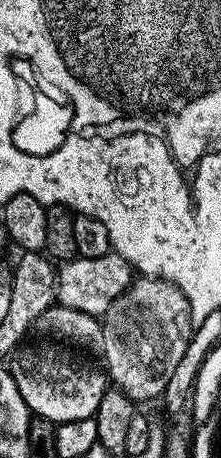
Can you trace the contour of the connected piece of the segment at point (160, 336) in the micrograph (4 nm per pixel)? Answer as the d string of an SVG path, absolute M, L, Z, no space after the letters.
M139 276L116 298L102 321L100 352L106 356L105 372L113 388L128 394L136 403L163 396L176 363L188 351L192 322L188 299L171 281Z

